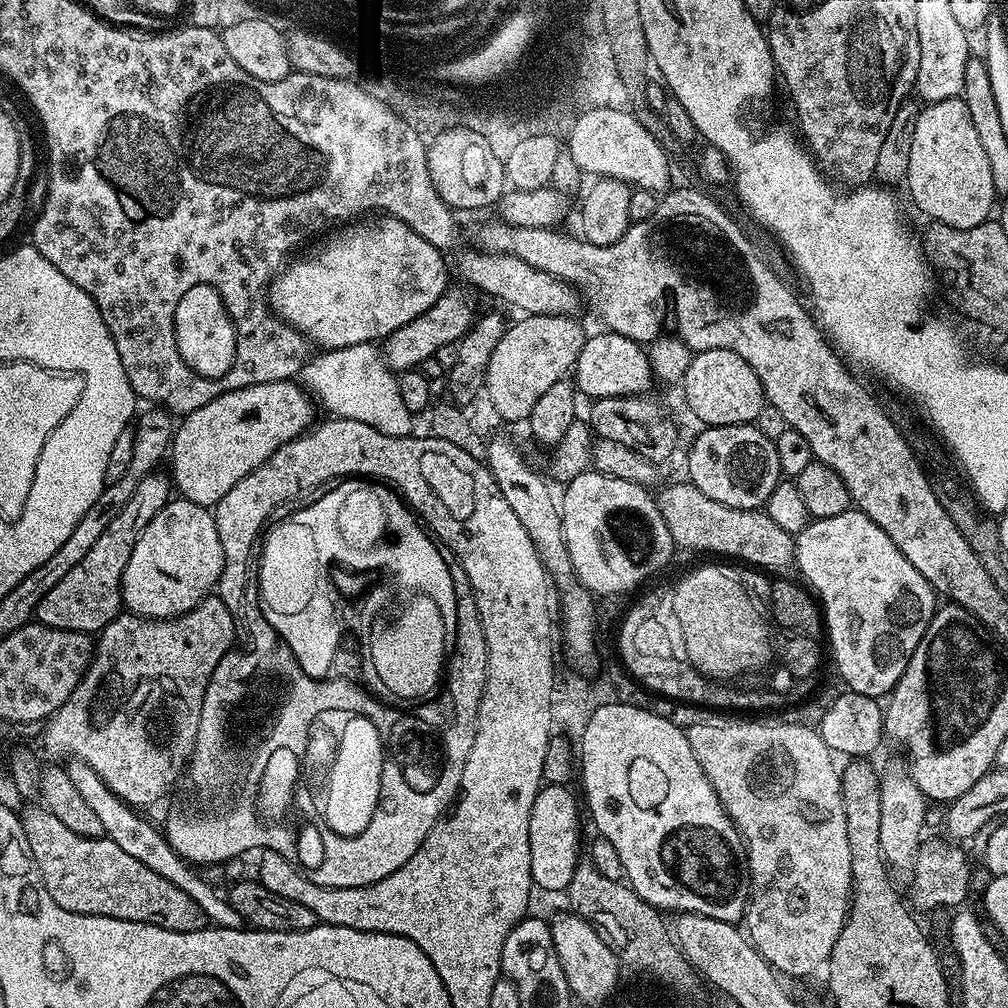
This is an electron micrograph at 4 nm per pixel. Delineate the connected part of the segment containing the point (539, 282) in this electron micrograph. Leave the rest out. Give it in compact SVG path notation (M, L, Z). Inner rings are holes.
M474 248L467 252L465 260L459 262L458 270L469 287L478 288L520 309L525 315L572 316L577 313L579 304L582 304L579 291L571 284L566 283L559 276L549 274L548 271L530 266L528 262L523 262L514 255L502 255L500 252L485 252Z

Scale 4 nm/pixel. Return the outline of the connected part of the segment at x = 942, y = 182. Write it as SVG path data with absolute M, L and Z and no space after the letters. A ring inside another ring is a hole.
M963 98L943 100L933 104L924 104L916 113L914 122L914 143L910 146L910 170L906 189L912 195L916 208L925 212L929 221L945 224L951 228L973 228L984 223L993 215L992 203L998 199L994 186L994 174L990 174L990 162L982 151L982 138L974 130L974 121L970 119L970 110L966 110Z

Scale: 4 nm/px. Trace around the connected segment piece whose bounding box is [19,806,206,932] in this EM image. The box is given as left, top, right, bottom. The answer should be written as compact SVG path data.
M28 806L25 812L19 813L24 842L50 898L54 898L62 910L142 922L162 926L162 930L193 932L205 927L202 906L198 906L198 902L194 902L186 890L178 890L174 882L166 882L162 874L154 874L150 866L142 866L138 858L126 854L126 850L122 850L122 846L113 840L80 837L47 808L32 807L36 806Z

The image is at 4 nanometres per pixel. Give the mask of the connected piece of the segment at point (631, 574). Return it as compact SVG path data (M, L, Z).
M589 470L563 485L564 500L560 504L560 517L566 550L570 550L572 570L577 580L589 592L600 596L620 596L632 592L639 584L656 576L672 560L677 544L672 540L670 529L662 518L662 510L656 504L656 496L641 484L626 482L626 478L610 478L606 474Z

